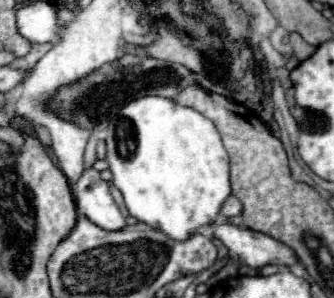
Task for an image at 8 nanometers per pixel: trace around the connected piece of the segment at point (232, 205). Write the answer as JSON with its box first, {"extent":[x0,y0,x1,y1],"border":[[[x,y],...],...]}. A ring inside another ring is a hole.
{"extent":[222,195,242,217],"border":[[[230,195],[230,197],[224,201],[224,205],[222,205],[222,215],[224,215],[224,217],[236,217],[236,215],[240,215],[240,213],[242,213],[242,203],[240,203],[240,199],[234,197],[234,195]]]}

